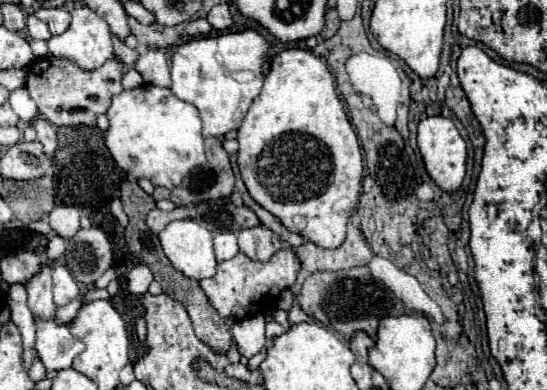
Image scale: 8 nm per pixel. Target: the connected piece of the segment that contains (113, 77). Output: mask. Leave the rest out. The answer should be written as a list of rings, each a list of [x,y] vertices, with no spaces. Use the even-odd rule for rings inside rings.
[[[45,55],[37,59],[29,71],[25,87],[31,99],[37,103],[39,113],[57,127],[97,127],[97,115],[107,113],[111,99],[123,91],[123,63],[119,59],[109,59],[103,67],[85,71],[71,63],[69,59],[59,59],[55,55]]]

